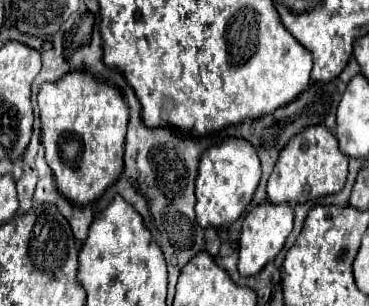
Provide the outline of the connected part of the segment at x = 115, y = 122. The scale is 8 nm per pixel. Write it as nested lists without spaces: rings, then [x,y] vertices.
[[[79,70],[65,74],[57,82],[45,82],[37,94],[37,104],[41,110],[41,142],[59,192],[75,206],[91,204],[123,172],[123,148],[129,122],[125,98],[115,86]]]

